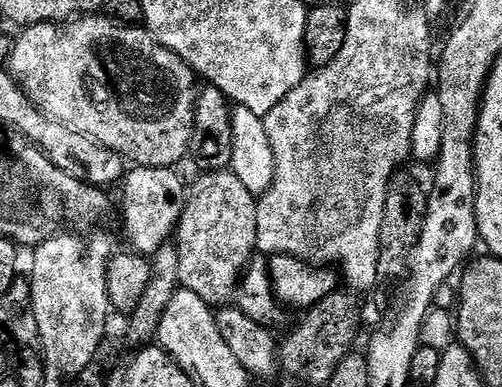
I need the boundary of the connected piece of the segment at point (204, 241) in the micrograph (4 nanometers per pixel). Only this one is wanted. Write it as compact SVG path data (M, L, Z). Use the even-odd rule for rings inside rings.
M208 171L196 182L191 182L190 192L184 203L184 213L174 234L174 244L178 251L178 275L183 288L194 291L209 307L224 307L236 296L237 285L240 284L242 271L257 252L258 219L256 218L257 198L246 187L242 187L242 179L238 179L230 171Z

